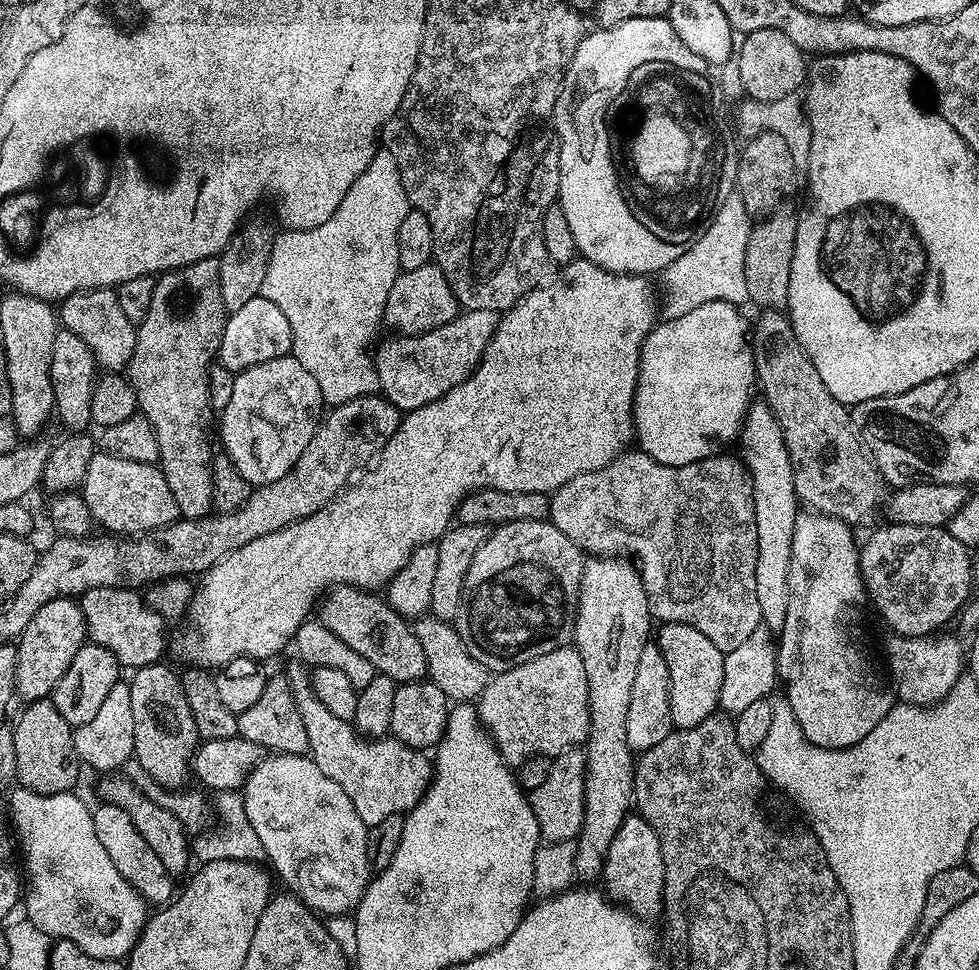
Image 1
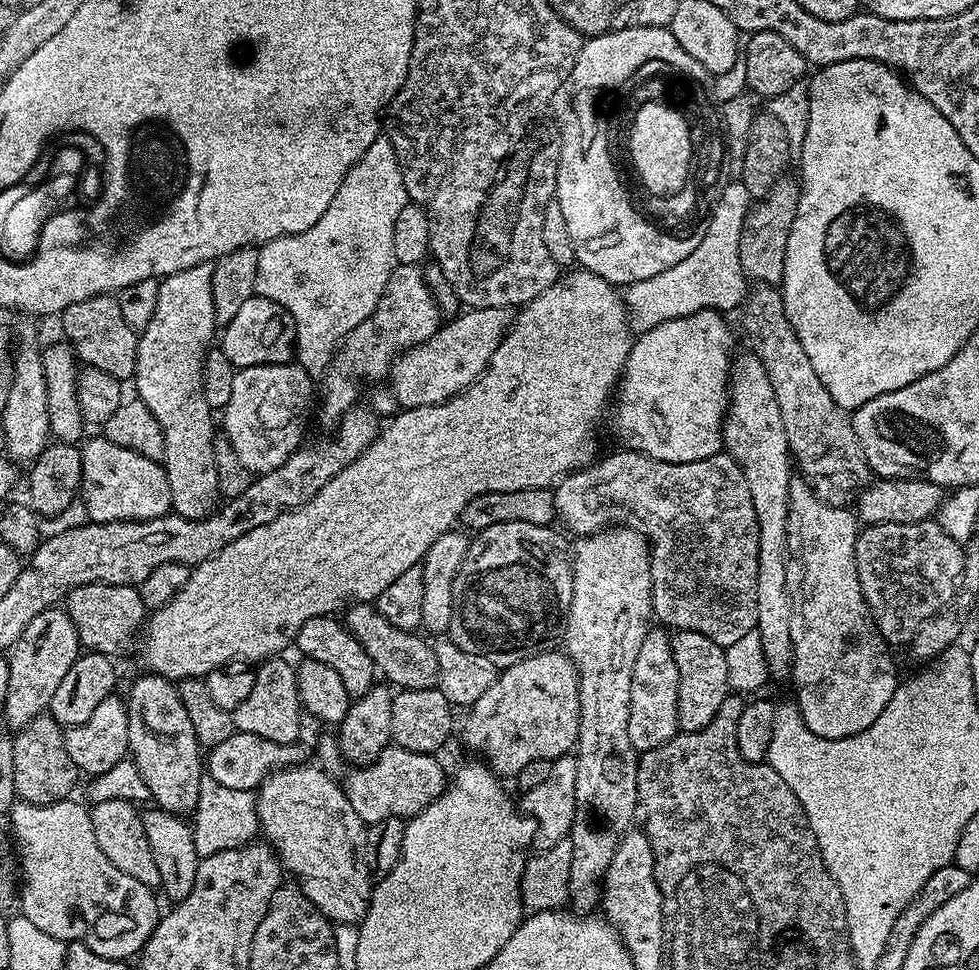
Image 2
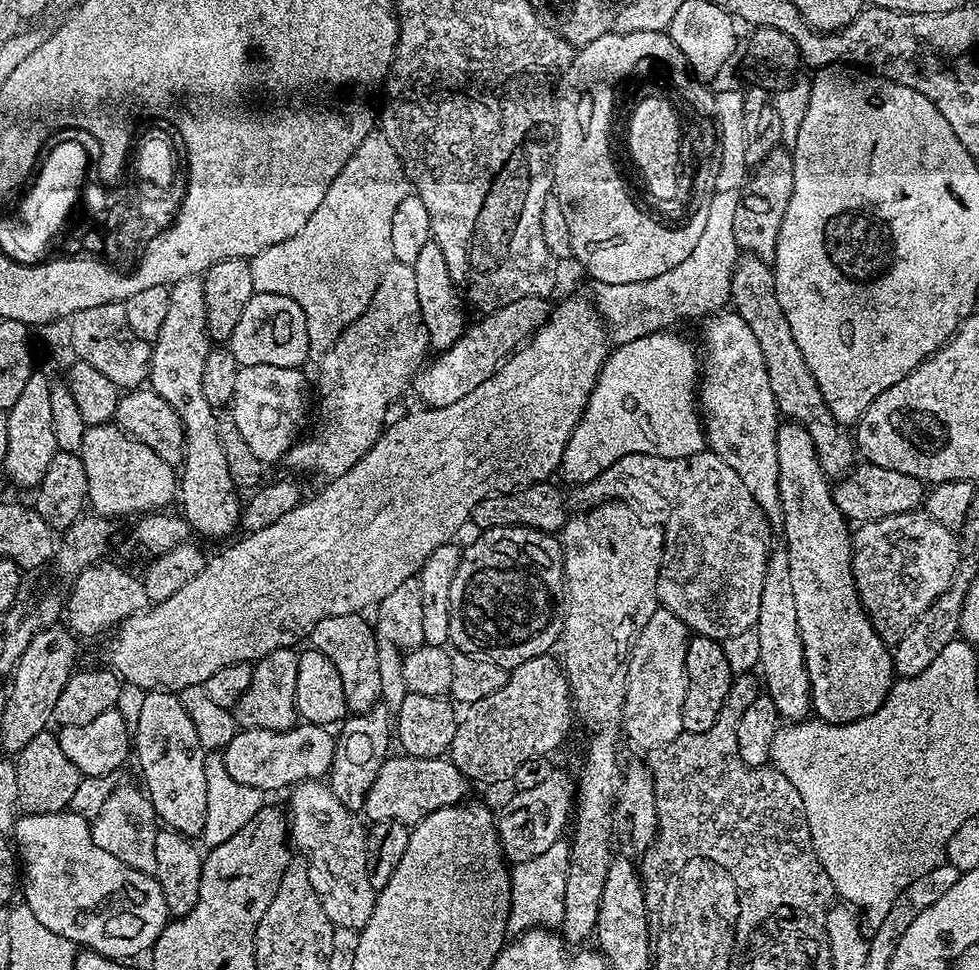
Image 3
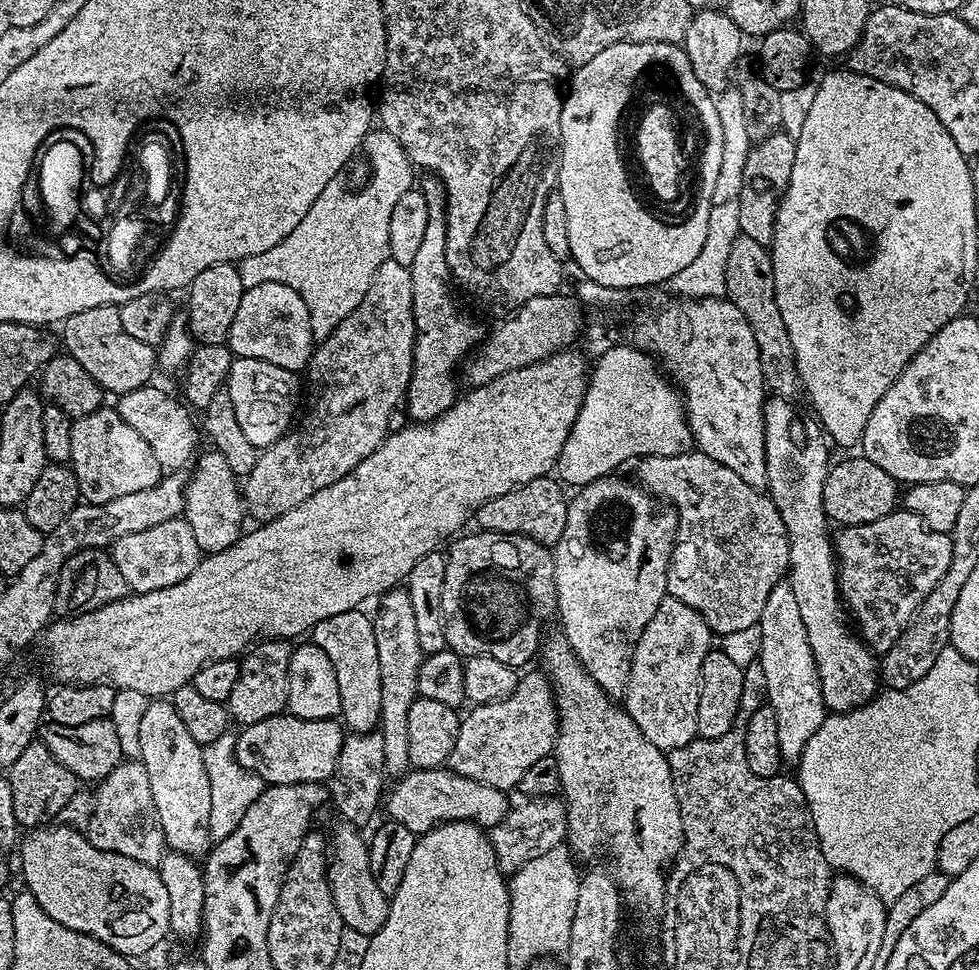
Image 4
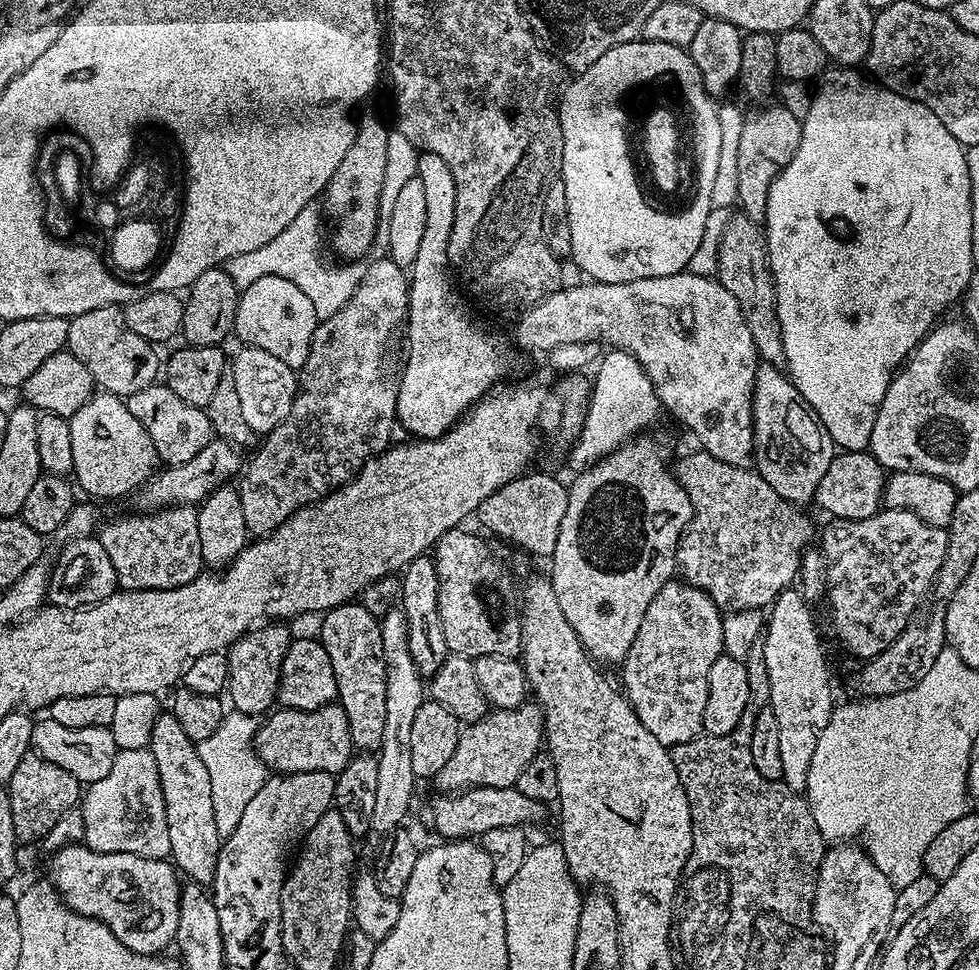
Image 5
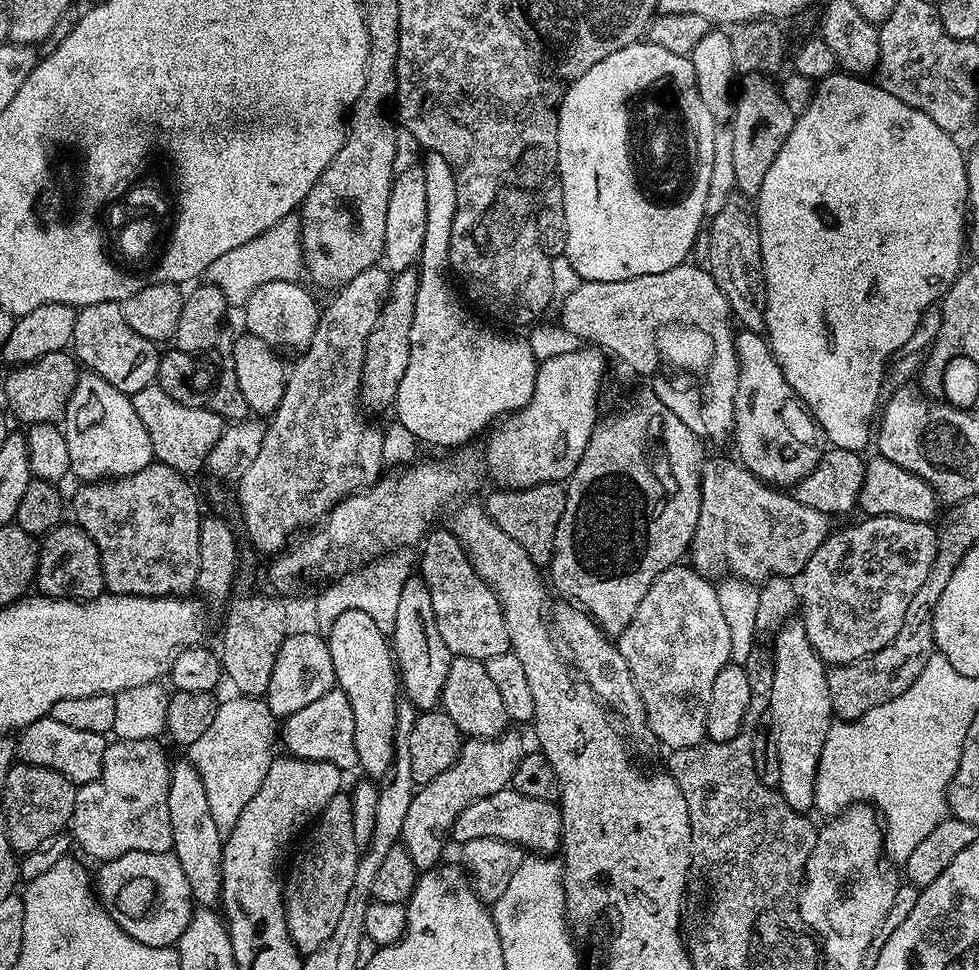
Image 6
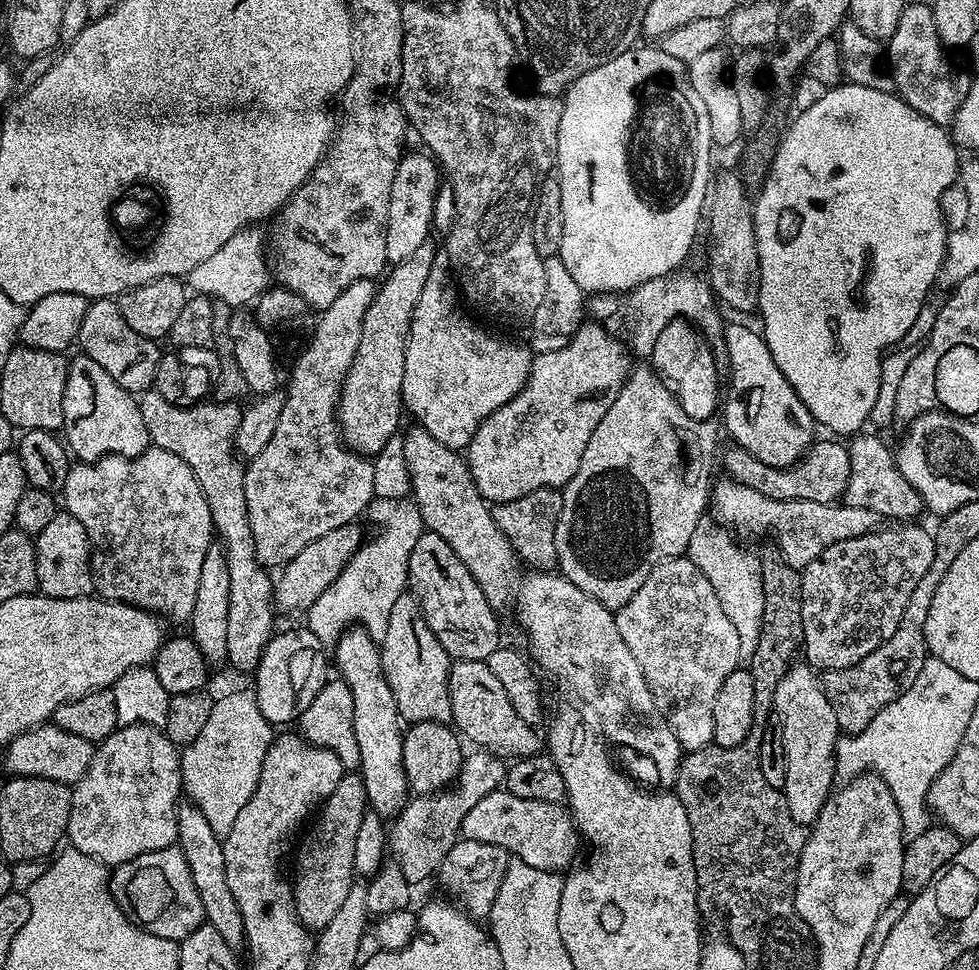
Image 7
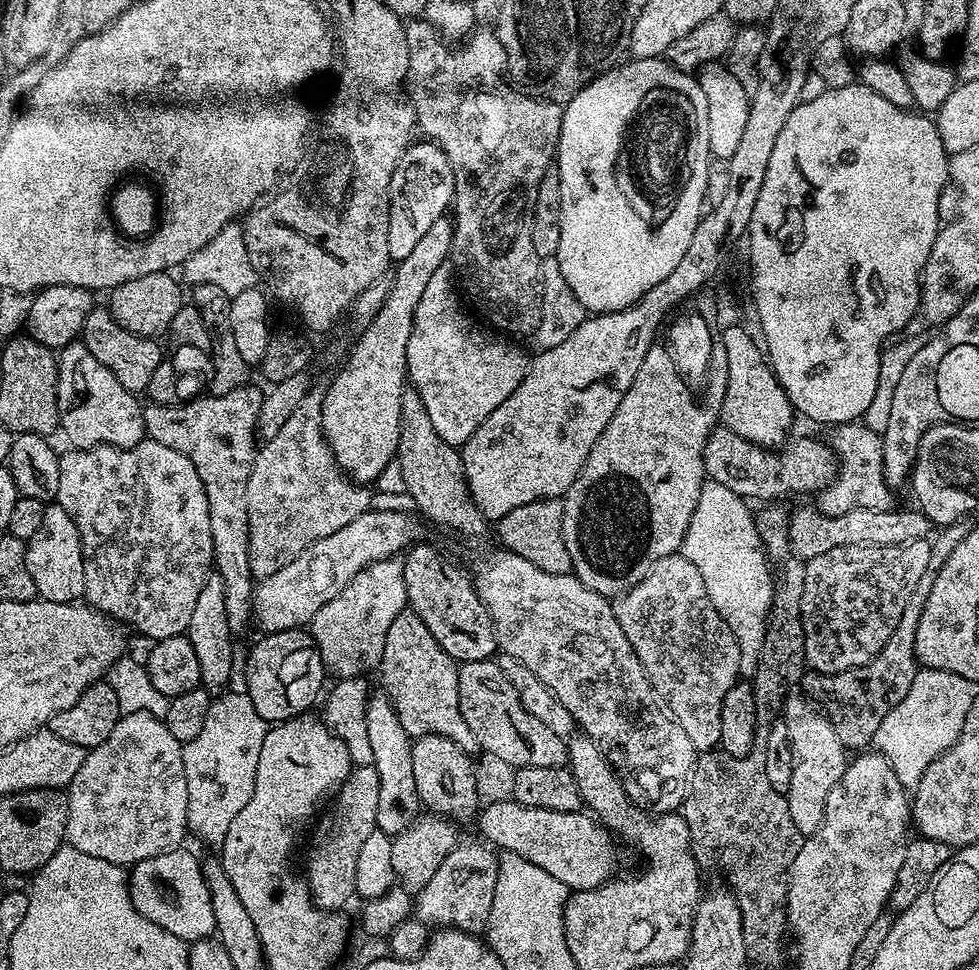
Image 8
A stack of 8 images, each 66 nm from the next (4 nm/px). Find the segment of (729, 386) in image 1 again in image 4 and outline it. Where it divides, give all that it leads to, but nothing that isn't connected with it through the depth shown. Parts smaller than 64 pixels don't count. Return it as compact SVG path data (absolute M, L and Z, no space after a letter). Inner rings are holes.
M617 342L591 365L584 401L566 442L562 442L562 454L558 454L554 472L561 485L573 484L573 489L579 490L590 482L615 473L615 468L622 467L627 460L635 461L646 456L673 456L689 451L693 444L694 437L688 417L684 415L681 393L662 371L661 365L641 348L628 342Z

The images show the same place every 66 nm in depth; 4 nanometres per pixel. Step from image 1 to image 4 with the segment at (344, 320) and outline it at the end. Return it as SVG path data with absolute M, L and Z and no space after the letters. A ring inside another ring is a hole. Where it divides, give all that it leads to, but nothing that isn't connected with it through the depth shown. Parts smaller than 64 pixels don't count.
M383 130L369 131L367 138L364 139L362 152L363 155L368 155L368 164L372 167L372 173L369 174L368 181L357 192L351 192L343 184L343 179L332 180L330 186L326 186L326 190L322 190L322 194L318 194L317 200L314 201L314 206L310 206L310 210L306 210L306 218L302 218L302 222L298 222L298 226L294 226L294 230L290 230L290 234L286 234L286 238L282 238L282 242L278 242L278 246L270 246L270 250L262 250L262 254L250 254L246 259L239 261L238 264L240 277L245 288L262 286L262 282L282 282L282 286L290 286L296 291L302 298L302 302L306 302L306 308L310 310L312 338L316 342L326 339L356 309L358 302L362 302L362 298L366 298L366 290L370 290L370 282L374 282L374 274L378 270L378 266L382 266L382 262L386 262L390 258L388 254L390 250L390 214L393 212L398 198L402 198L402 194L406 194L406 190L410 190L414 186L414 180L412 180L412 172L414 173L413 162L406 154L406 150L398 142L398 138L394 138L394 134Z

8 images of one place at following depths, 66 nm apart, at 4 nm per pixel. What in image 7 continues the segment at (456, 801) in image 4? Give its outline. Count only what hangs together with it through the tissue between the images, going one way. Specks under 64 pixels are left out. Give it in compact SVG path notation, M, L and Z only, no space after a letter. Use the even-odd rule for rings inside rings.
M507 790L486 794L486 798L482 798L470 814L466 814L460 830L463 839L502 846L509 857L526 866L534 866L536 872L560 874L571 869L577 863L576 851L582 848L582 837L576 830L576 822L564 804L534 802L530 798L518 798Z

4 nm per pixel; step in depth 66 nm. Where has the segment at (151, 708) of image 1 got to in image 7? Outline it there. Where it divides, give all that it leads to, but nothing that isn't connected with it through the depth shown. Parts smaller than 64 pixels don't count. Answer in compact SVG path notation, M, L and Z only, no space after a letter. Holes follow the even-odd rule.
M184 802L176 809L176 838L182 854L186 858L186 866L190 866L190 878L194 878L194 890L198 890L198 898L202 898L204 919L214 930L218 930L222 942L234 950L245 947L244 923L238 910L238 902L234 902L234 894L230 894L230 885L226 882L226 858L221 837L210 830L210 822L202 815L202 810L191 802Z

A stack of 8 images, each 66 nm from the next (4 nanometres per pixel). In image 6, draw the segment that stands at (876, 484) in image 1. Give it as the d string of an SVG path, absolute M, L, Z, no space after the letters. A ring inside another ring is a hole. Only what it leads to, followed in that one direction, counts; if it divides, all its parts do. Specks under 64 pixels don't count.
M735 190L729 193L718 214L711 217L706 231L709 236L706 255L708 273L714 278L714 282L718 282L718 290L726 294L726 302L739 327L750 332L763 333L766 290L760 253L760 231L749 197Z

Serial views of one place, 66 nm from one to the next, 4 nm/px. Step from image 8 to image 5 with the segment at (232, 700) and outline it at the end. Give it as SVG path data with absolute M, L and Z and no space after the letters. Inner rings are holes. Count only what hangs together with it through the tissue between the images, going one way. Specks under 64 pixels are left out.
M225 711L222 722L210 738L199 741L200 757L210 773L210 794L214 794L214 823L221 838L234 834L246 806L262 790L270 775L256 752L257 717L246 712Z

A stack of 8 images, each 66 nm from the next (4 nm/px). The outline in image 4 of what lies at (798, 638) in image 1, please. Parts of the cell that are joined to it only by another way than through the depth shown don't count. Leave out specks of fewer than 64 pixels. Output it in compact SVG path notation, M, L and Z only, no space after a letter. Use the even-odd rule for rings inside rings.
M775 394L764 401L767 491L788 530L790 583L802 620L806 622L806 636L810 638L824 707L829 713L853 712L877 695L878 660L854 631L840 595L834 536L831 531L828 533L830 521L824 507L824 487L830 467L829 437L819 420L807 420L792 403L789 397Z

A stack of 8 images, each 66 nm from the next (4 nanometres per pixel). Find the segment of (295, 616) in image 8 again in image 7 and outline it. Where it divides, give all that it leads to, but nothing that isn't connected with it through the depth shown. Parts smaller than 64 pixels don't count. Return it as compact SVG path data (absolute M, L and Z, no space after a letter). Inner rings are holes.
M356 522L343 524L330 530L330 534L322 534L322 538L310 542L310 546L302 550L302 554L298 554L289 564L279 569L274 580L275 607L279 611L281 608L284 612L296 612L299 608L307 610L321 597L323 591L332 587L338 576L342 574L343 568L361 548L360 526Z

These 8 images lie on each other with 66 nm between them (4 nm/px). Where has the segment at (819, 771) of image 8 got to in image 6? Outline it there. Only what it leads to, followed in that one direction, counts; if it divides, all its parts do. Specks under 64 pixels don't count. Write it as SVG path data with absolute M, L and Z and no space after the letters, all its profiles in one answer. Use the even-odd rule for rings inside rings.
M789 622L776 635L772 648L774 662L774 690L770 690L769 713L774 718L774 731L778 737L778 790L786 802L798 813L807 813L816 803L816 775L818 764L822 758L822 746L826 742L826 734L834 723L834 713L830 702L830 686L826 665L821 660L814 646L810 646L810 638L806 638L803 623Z

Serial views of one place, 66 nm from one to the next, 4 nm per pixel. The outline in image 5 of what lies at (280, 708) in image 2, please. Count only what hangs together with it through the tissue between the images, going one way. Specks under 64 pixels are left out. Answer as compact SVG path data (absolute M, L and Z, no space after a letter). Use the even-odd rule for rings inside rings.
M284 622L265 623L245 632L239 640L232 643L231 648L227 649L230 674L226 696L230 704L232 699L231 707L235 711L246 712L260 718L277 703L282 678L282 662L294 639L294 633L288 627L289 625Z

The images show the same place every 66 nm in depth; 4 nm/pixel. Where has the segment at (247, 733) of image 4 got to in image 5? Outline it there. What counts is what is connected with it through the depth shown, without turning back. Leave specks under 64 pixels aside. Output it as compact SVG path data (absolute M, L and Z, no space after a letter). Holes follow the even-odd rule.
M336 702L322 706L318 710L277 707L257 727L255 746L265 768L276 774L289 772L339 774L352 761L354 755L350 722L346 722L346 710L342 710Z

